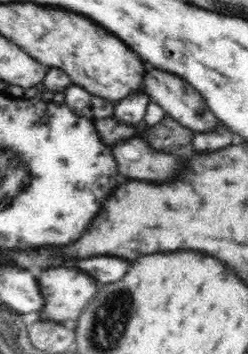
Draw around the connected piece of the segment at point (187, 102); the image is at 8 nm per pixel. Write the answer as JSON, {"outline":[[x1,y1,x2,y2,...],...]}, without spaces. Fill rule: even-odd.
{"outline":[[145,63,144,92,147,93,161,108,163,108,166,116,173,117,177,122,186,126,193,132,211,132,217,126,220,126,220,121,217,116,209,110,205,99,197,94,197,90,192,89,190,85,179,78,175,74,157,70]]}

